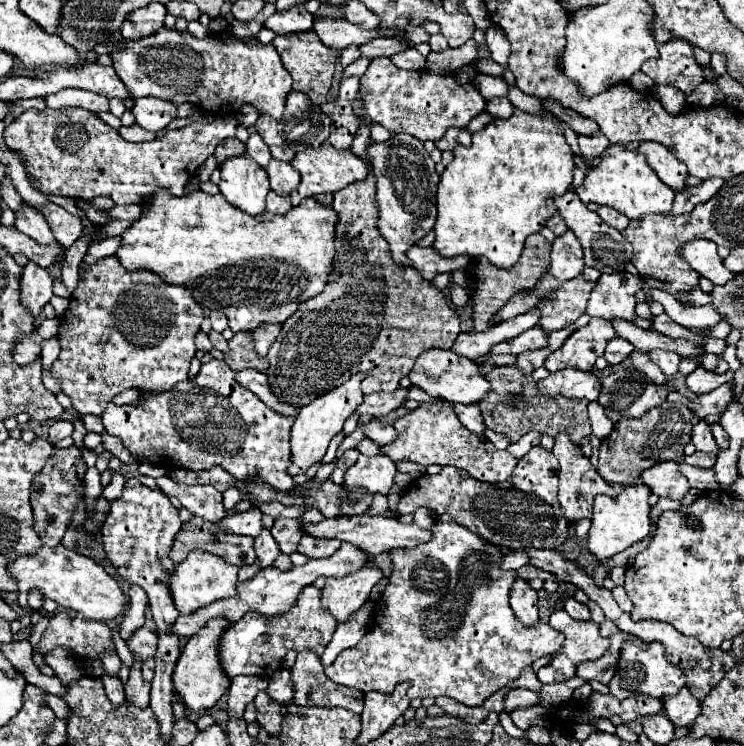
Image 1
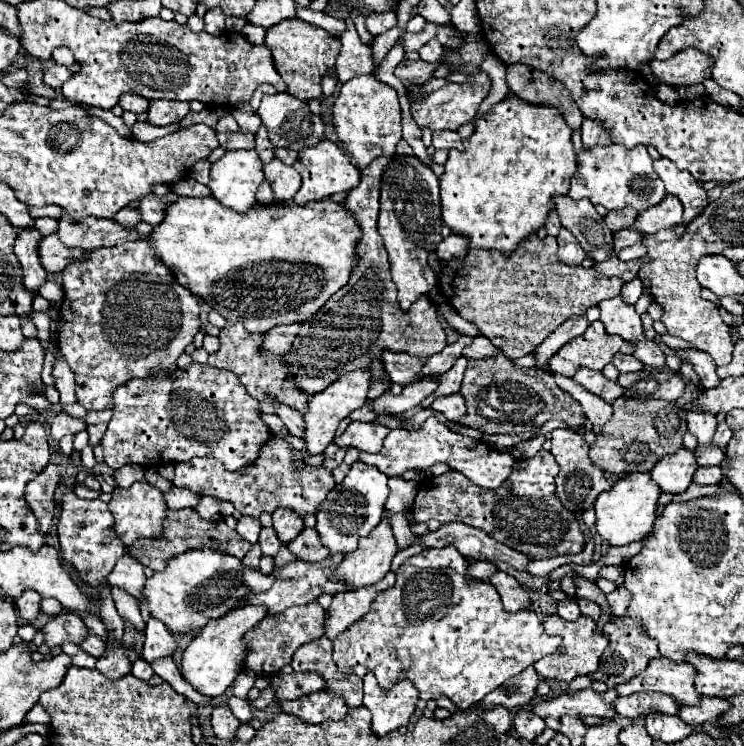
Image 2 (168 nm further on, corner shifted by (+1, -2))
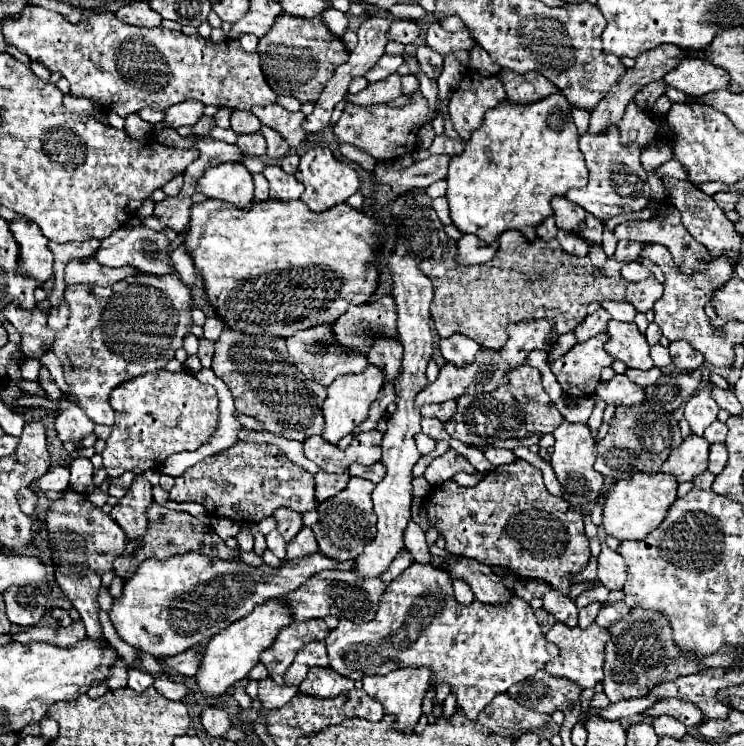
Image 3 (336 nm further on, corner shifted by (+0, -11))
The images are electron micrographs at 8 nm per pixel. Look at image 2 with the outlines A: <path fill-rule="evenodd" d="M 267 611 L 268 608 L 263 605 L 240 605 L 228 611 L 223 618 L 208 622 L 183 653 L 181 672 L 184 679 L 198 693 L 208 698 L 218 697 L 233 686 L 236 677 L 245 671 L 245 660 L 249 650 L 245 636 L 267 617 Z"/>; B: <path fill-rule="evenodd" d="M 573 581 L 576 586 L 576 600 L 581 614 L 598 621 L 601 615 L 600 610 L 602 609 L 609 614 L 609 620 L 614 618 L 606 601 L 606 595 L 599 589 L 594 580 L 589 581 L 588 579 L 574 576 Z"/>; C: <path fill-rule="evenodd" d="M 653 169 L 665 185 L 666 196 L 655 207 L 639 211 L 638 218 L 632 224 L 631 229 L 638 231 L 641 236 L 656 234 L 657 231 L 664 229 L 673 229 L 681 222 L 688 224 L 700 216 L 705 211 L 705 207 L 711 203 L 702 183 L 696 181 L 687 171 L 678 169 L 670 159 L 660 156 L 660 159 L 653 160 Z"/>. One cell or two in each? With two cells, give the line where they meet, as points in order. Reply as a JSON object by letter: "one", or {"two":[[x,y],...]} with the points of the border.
{"A":"one","B":{"two":[[576,599],[585,598],[593,600],[601,608]]},"C":{"two":[[666,194],[671,193],[680,201],[683,221]]}}

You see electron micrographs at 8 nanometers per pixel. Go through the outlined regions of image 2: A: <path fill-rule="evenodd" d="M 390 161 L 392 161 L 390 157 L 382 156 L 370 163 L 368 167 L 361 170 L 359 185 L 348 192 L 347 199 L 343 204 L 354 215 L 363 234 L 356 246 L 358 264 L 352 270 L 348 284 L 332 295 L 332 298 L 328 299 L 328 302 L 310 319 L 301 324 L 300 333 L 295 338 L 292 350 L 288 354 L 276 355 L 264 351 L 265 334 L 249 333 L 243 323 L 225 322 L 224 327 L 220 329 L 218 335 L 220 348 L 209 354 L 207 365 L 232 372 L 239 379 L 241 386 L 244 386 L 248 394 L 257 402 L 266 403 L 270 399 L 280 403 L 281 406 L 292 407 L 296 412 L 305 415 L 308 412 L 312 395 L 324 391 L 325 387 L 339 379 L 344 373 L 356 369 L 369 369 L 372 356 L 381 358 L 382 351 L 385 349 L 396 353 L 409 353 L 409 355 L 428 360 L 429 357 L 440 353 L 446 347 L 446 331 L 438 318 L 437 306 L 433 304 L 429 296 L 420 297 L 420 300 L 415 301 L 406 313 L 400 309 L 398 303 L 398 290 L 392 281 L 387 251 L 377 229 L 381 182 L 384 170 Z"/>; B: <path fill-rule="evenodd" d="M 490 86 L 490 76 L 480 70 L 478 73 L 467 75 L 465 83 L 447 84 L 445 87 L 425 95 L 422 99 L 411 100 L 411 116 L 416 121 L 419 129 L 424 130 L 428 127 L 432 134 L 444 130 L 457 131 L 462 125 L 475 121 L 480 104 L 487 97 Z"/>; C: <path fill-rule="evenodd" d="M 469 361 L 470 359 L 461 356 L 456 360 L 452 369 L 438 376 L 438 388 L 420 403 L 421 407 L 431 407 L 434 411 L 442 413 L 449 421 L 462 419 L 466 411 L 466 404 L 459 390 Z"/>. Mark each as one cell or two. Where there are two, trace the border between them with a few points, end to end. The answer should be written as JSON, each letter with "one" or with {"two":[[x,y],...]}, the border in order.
{"A":{"two":[[284,355],[289,376],[311,395]]},"B":"one","C":{"two":[[459,392],[438,396],[430,406]]}}

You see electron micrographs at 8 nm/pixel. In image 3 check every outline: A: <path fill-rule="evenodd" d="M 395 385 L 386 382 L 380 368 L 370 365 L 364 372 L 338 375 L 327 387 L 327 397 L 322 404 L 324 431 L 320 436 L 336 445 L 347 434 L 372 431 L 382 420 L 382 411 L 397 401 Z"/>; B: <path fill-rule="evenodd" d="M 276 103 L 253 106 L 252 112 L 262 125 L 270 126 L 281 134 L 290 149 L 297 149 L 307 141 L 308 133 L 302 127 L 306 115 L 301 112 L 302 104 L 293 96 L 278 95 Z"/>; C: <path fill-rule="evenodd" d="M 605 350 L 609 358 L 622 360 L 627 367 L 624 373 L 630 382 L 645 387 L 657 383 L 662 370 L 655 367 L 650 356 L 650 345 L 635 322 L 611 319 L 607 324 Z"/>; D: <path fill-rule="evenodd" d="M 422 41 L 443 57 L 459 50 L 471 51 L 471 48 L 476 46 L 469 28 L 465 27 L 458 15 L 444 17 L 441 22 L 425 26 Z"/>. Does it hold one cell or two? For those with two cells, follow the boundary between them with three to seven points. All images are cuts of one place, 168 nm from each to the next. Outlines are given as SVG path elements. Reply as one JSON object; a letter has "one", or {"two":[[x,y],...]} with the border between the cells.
{"A":{"two":[[386,382],[370,404],[366,418],[354,432]]},"B":{"two":[[276,103],[289,111],[300,111]]},"C":{"two":[[654,367],[644,370],[632,367],[627,368]]},"D":{"two":[[441,22],[439,25],[450,31],[464,27]]}}

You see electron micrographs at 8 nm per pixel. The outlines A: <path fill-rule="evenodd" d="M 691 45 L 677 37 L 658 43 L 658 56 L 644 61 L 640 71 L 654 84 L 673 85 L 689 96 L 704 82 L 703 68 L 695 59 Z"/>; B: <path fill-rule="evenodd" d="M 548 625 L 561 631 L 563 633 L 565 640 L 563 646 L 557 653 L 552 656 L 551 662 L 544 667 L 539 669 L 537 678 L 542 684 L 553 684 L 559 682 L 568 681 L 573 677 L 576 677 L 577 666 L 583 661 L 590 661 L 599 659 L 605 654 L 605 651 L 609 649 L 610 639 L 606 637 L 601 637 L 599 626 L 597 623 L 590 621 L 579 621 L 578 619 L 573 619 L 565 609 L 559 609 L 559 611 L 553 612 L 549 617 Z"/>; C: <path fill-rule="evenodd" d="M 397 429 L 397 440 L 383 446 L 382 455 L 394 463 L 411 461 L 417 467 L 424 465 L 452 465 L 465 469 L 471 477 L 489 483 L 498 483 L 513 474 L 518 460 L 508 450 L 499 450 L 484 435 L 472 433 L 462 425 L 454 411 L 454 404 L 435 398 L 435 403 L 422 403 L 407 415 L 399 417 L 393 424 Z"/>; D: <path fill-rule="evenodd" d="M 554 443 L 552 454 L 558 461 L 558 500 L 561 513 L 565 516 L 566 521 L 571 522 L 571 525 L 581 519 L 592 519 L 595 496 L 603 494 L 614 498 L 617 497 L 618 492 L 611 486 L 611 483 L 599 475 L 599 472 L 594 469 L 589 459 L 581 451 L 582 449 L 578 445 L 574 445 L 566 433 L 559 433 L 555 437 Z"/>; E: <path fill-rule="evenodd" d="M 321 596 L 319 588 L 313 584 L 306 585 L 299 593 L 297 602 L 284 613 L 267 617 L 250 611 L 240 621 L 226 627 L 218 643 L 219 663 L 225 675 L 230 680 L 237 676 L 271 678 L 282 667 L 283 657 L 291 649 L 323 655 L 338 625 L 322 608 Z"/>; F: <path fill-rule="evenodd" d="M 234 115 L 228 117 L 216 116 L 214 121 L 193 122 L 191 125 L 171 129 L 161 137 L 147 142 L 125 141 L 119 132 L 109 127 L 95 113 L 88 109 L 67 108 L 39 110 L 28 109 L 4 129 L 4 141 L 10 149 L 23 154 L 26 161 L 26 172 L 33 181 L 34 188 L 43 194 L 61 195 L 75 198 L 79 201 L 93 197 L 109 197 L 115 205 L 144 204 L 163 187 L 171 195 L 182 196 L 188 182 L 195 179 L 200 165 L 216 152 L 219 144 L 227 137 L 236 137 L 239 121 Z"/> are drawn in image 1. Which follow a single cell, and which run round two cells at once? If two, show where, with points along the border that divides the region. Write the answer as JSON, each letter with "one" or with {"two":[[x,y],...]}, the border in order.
{"A":"one","B":"one","C":"one","D":"one","E":"one","F":"one"}

